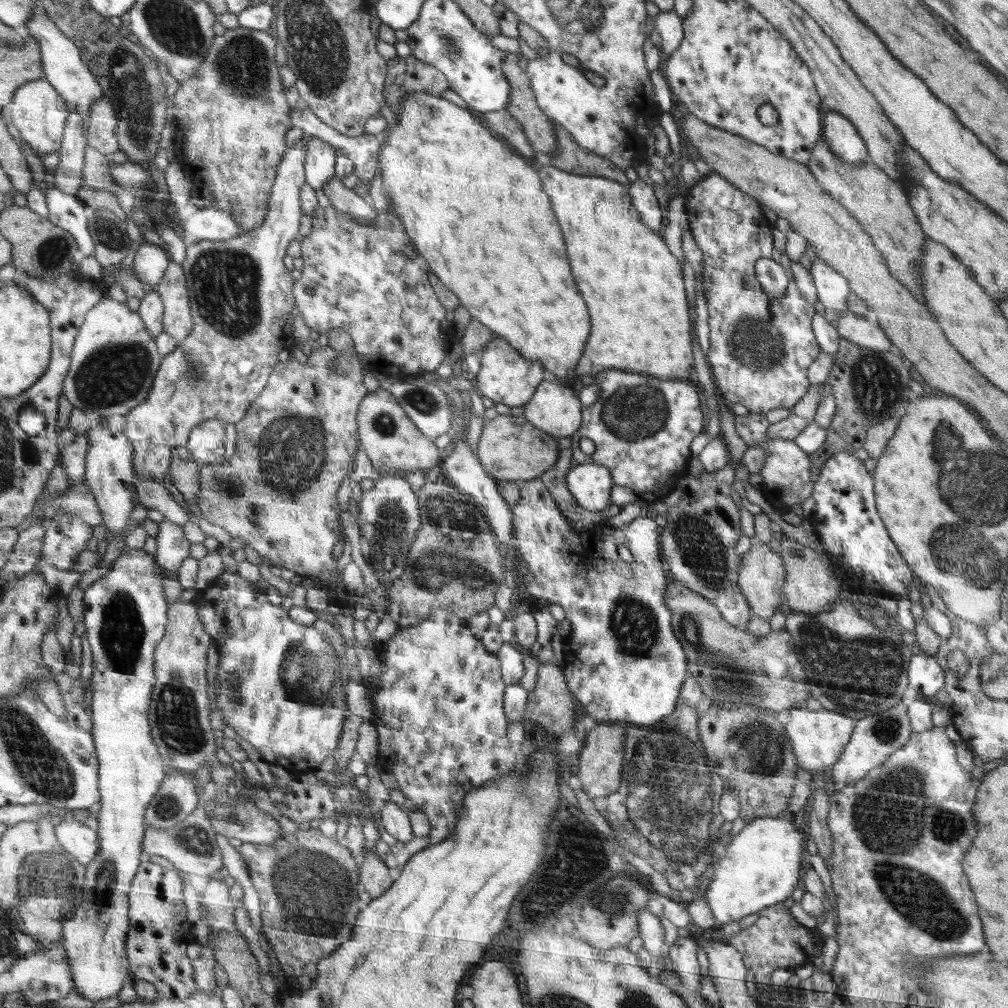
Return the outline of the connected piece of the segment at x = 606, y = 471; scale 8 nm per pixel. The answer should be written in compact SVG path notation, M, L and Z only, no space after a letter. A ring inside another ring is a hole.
M588 462L572 467L566 475L568 490L573 494L576 504L588 509L591 513L603 512L611 503L611 490L615 485L614 478L611 476L611 469L603 464Z

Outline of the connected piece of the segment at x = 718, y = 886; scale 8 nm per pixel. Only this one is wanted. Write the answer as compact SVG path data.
M787 815L762 817L750 821L745 828L742 828L740 834L733 836L730 845L721 850L721 859L717 863L714 879L709 882L705 893L708 906L716 920L716 927L721 928L725 924L742 920L746 916L753 919L758 912L786 900L792 894L792 890L796 888L800 880L800 860L806 850L804 848L806 846L806 840L804 840L806 825L804 824L803 827L805 828L796 828L790 822L790 816Z

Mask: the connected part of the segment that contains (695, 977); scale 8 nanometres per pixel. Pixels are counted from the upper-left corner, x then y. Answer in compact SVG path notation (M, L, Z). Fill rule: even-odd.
M679 937L671 946L666 949L669 951L669 958L674 963L675 974L681 979L681 985L689 991L698 991L702 974L700 964L696 959L700 945L689 937Z

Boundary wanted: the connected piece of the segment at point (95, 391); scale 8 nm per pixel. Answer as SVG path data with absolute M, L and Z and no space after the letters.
M106 297L88 314L77 336L71 371L65 383L65 393L69 401L95 418L107 416L128 417L135 408L146 402L155 387L156 377L163 367L164 357L159 352L159 342L152 336L140 310L134 311L128 303Z

